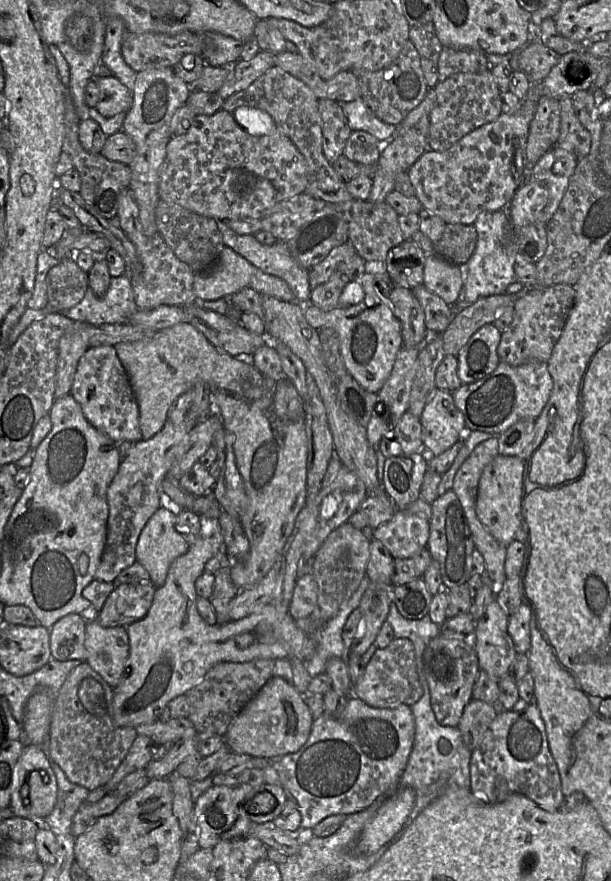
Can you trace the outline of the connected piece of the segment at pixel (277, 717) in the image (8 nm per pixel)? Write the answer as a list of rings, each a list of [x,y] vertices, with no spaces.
[[[272,676],[230,723],[224,739],[232,752],[272,761],[300,750],[309,737],[312,722],[304,695],[291,682]]]

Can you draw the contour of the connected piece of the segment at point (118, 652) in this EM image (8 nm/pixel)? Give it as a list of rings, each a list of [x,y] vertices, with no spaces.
[[[97,620],[87,622],[84,646],[88,664],[114,689],[123,680],[129,656],[126,627],[103,627]]]

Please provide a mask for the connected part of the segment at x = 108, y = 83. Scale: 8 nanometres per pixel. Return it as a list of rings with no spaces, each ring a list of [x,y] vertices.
[[[114,75],[97,78],[99,100],[98,113],[110,118],[120,113],[127,113],[132,106],[131,91]]]

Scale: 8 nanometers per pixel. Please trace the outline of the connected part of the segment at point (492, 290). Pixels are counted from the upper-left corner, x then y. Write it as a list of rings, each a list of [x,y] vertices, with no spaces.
[[[506,209],[482,212],[473,225],[477,231],[477,244],[467,263],[459,265],[464,287],[462,300],[457,309],[473,305],[481,298],[505,294],[509,285],[516,282],[514,271],[517,259],[516,242],[513,238],[511,240],[511,223],[506,215]]]

